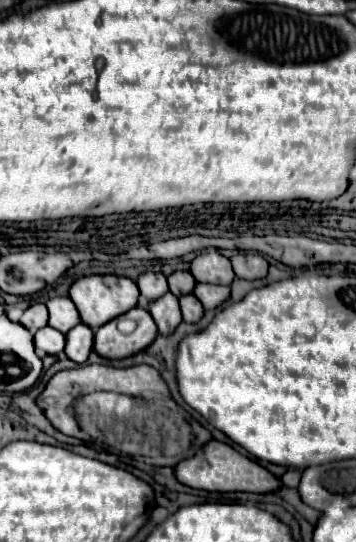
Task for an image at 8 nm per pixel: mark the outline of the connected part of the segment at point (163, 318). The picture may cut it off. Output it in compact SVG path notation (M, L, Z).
M171 292L163 294L157 300L151 300L147 310L151 312L161 334L171 334L177 328L177 324L181 322L181 310L179 310L177 296L173 296Z

